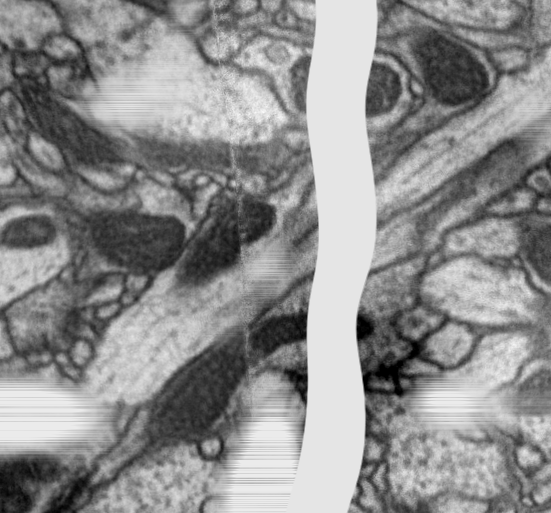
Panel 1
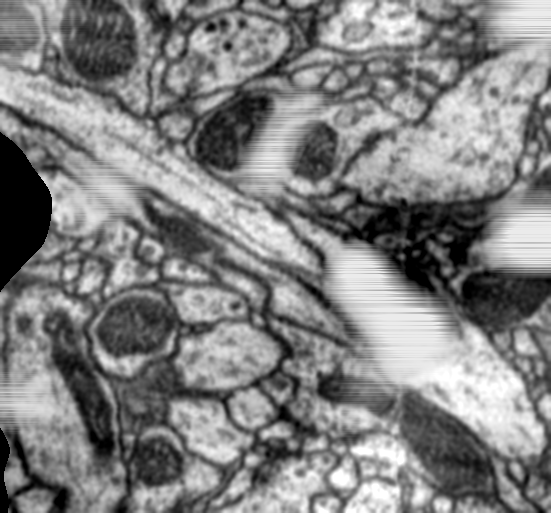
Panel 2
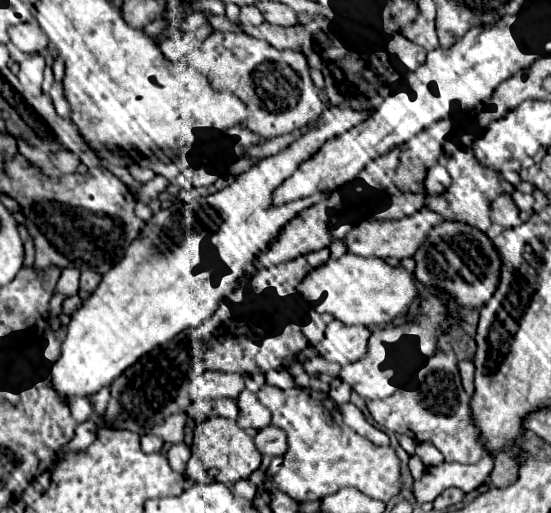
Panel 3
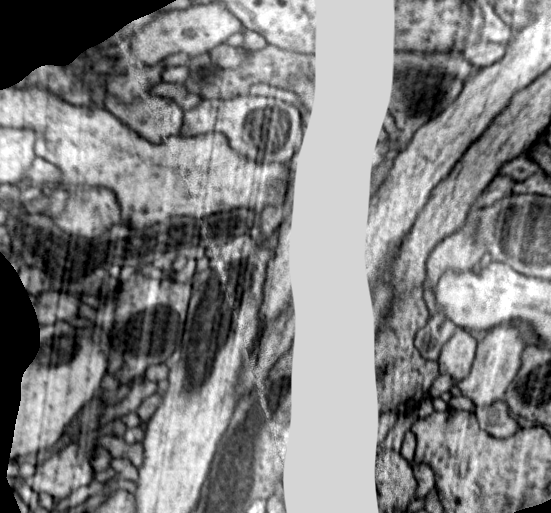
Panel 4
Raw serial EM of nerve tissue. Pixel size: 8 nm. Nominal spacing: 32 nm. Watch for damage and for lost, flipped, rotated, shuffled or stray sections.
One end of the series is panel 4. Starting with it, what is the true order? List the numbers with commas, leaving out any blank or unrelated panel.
4, 1, 2, 3

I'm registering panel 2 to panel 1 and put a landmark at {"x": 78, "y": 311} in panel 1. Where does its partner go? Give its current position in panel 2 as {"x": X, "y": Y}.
{"x": 550, "y": 365}

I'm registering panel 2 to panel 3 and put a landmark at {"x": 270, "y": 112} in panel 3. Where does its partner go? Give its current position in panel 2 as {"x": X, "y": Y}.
{"x": 318, "y": 176}

